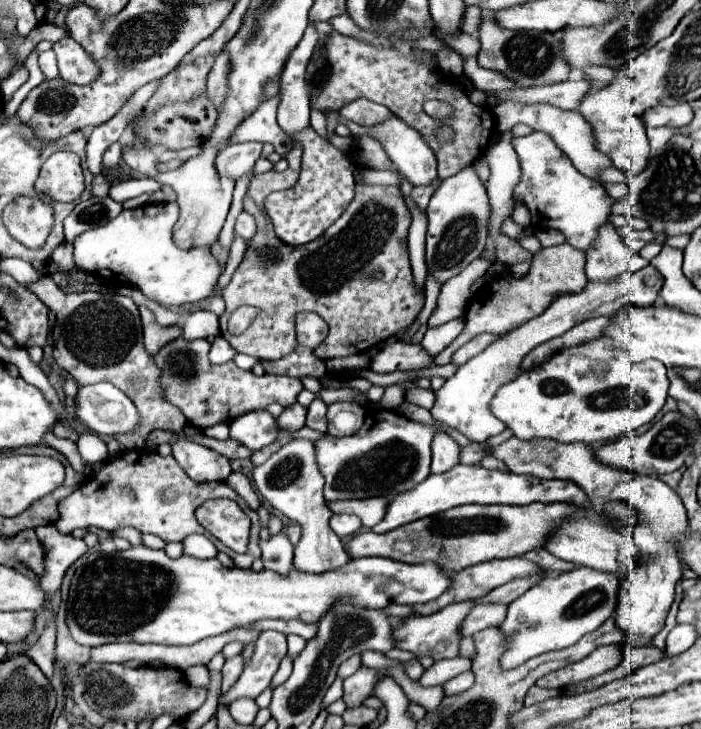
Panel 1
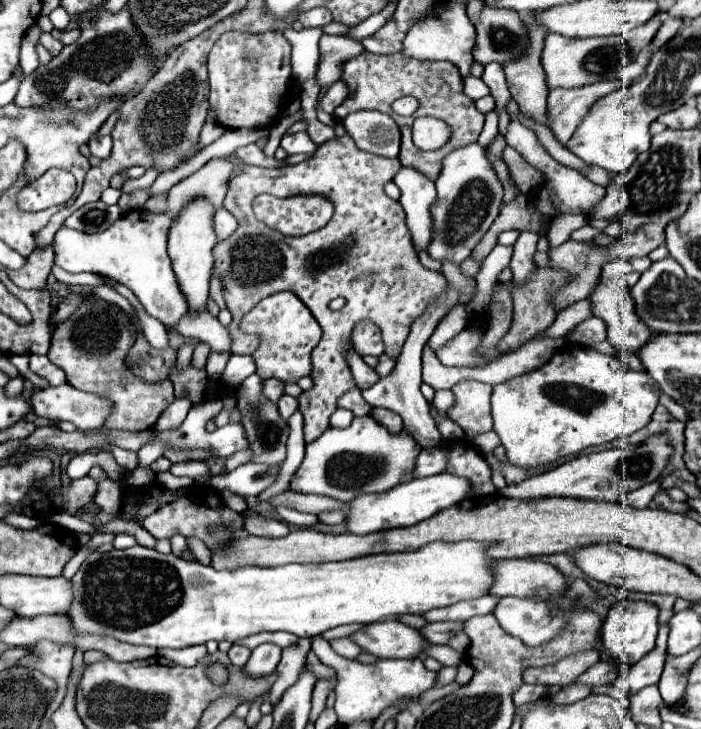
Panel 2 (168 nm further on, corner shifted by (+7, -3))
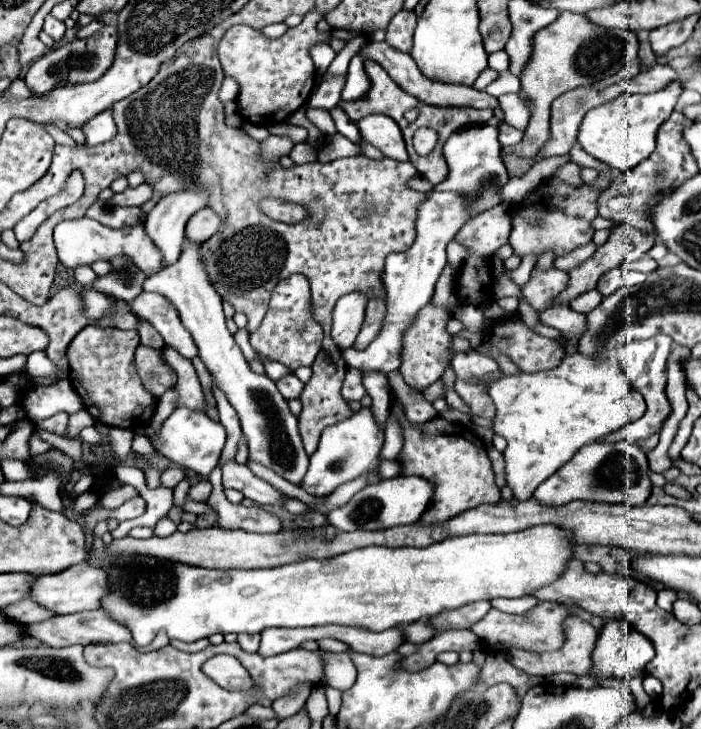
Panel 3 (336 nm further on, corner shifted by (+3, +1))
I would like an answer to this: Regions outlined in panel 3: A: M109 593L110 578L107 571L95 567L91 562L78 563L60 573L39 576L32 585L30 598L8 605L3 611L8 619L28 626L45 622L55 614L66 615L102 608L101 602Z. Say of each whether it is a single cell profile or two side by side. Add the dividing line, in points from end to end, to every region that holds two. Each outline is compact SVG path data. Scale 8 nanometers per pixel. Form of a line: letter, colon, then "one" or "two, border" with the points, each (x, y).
A: two, border (30, 598), (43, 605), (56, 613)

